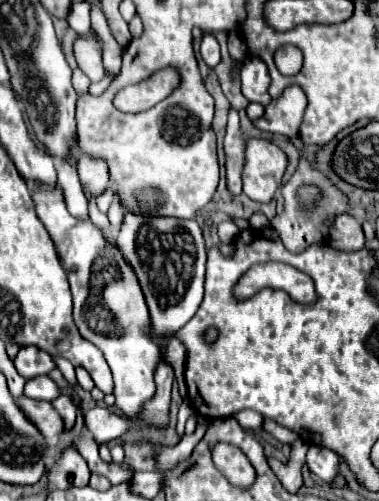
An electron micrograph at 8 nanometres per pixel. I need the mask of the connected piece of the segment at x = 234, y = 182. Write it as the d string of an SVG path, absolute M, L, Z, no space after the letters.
M230 108L228 128L224 138L226 152L226 184L232 194L242 194L242 164L244 164L244 140L240 138L240 120L238 112Z

